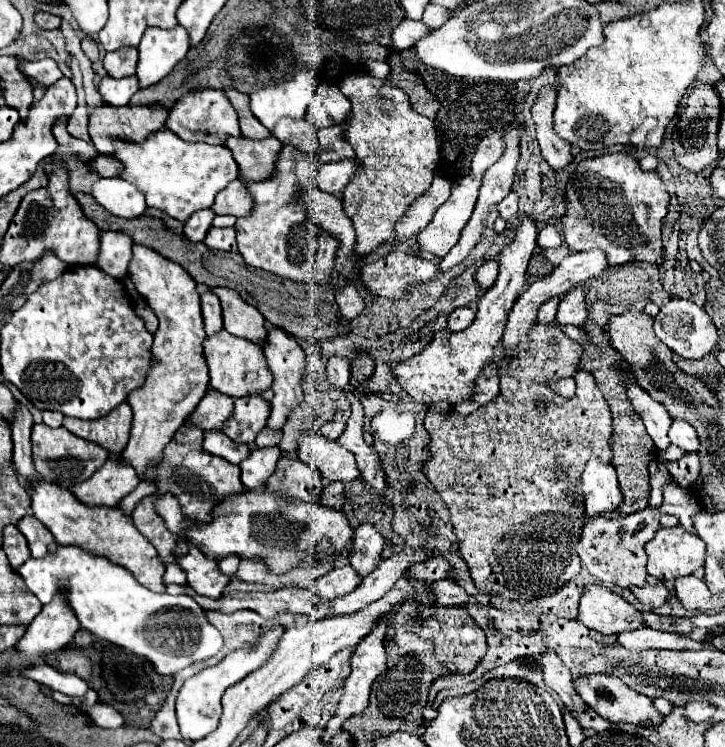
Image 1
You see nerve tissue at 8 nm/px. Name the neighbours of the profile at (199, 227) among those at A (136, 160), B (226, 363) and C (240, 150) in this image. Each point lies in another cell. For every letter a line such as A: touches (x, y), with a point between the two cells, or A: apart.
A: touches (194, 212)
B: apart
C: apart

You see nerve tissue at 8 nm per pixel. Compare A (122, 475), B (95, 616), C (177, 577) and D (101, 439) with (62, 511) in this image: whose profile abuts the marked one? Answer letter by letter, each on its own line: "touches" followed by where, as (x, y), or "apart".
A: touches (89, 504)
B: touches (112, 562)
C: touches (163, 575)
D: apart

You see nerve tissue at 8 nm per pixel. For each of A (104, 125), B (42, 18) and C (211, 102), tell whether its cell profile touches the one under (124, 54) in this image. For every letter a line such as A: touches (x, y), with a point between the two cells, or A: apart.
A: apart
B: apart
C: apart

